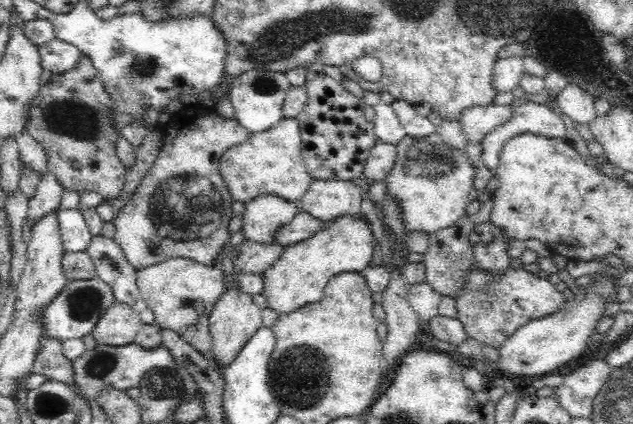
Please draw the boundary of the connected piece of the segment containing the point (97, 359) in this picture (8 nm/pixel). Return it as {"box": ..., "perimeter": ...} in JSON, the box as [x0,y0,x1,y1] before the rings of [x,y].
{"box":[71,342,178,403],"perimeter":[[[134,342],[130,345],[118,347],[97,344],[92,350],[84,350],[82,355],[71,364],[73,365],[74,381],[77,382],[78,389],[81,389],[85,399],[92,403],[98,397],[100,389],[113,387],[125,391],[130,387],[138,387],[141,377],[154,368],[172,368],[176,370],[178,366],[170,351],[163,345],[145,349],[145,346],[136,345]]]}

